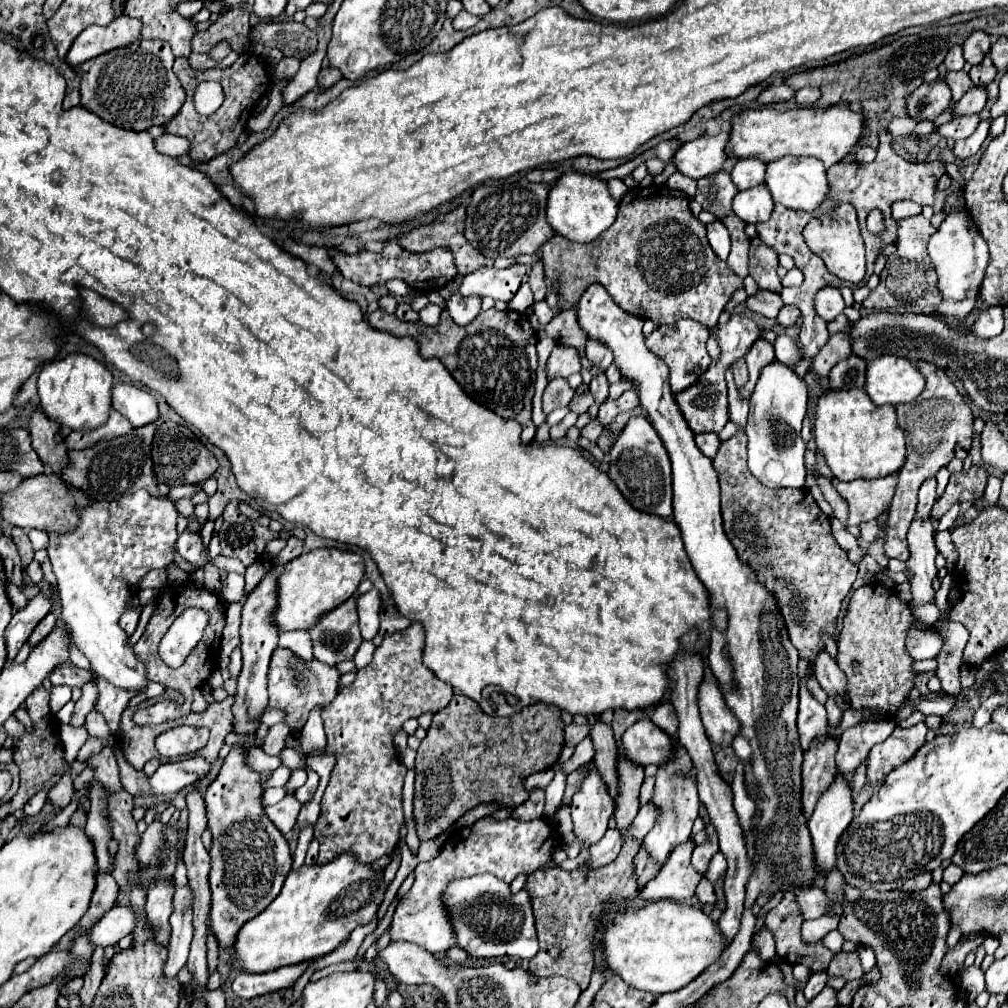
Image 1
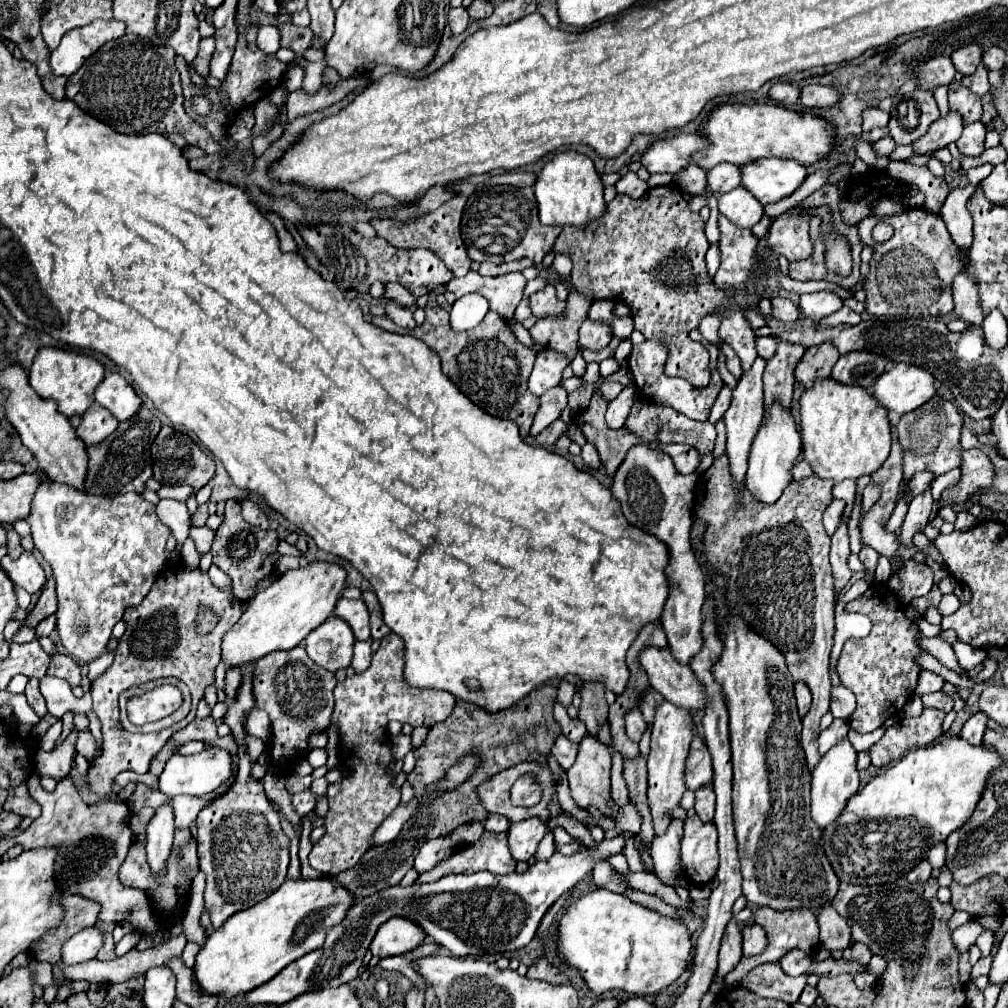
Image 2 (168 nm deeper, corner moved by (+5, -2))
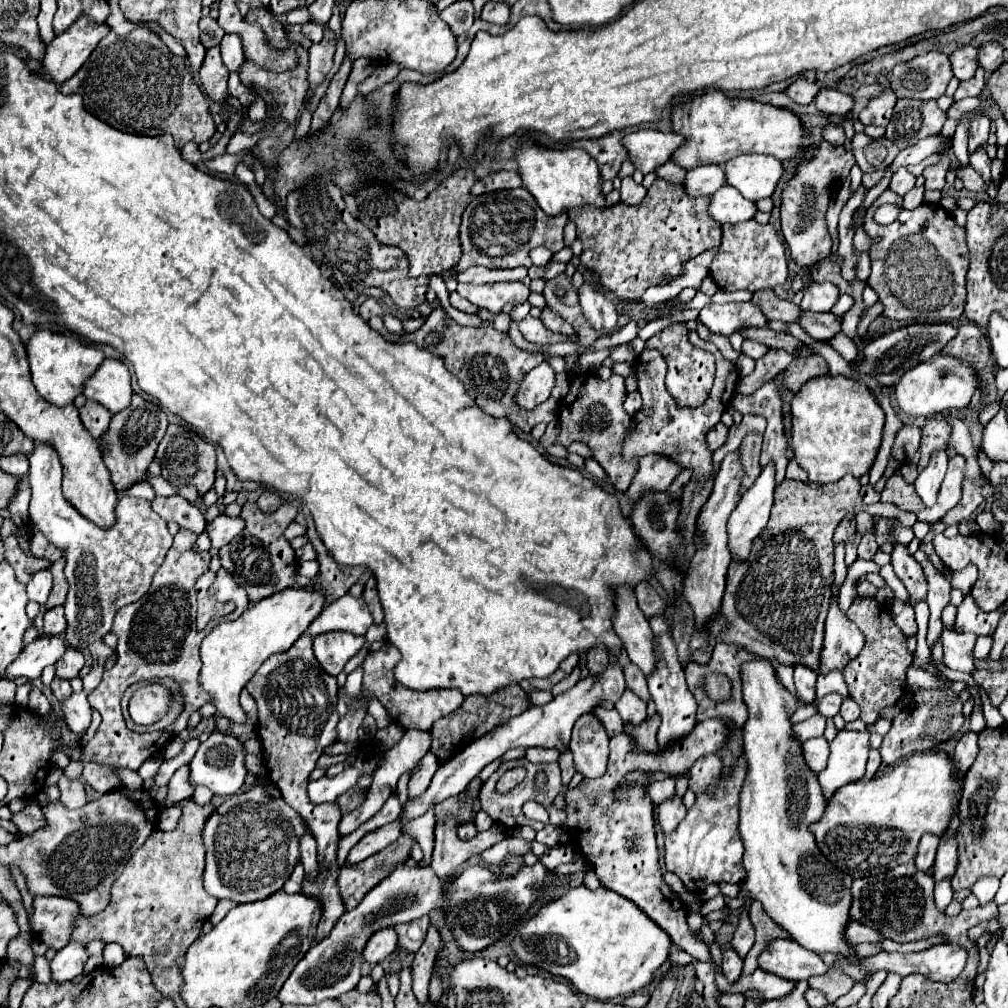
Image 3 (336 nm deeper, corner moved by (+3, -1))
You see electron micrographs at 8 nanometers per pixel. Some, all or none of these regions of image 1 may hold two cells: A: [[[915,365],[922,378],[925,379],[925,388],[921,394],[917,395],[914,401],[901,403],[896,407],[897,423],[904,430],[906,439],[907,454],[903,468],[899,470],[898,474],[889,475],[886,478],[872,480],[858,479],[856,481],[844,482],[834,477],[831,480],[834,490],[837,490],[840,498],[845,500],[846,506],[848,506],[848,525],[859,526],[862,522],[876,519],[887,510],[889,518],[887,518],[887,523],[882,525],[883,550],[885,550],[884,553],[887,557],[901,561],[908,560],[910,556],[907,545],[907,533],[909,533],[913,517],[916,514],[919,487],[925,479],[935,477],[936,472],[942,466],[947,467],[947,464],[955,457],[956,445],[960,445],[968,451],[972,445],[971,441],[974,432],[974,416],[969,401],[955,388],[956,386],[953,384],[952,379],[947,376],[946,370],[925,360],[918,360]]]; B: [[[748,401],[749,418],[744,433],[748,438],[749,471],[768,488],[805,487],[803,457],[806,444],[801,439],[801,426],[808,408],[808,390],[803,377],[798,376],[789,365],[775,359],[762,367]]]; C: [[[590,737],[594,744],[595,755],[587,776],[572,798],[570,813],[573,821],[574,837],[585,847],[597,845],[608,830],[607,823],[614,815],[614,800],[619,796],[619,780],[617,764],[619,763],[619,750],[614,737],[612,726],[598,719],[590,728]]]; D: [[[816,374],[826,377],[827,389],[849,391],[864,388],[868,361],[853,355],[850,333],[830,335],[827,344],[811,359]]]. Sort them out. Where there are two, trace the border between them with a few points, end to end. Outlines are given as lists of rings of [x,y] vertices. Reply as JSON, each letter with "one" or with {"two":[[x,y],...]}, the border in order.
{"A":{"two":[[898,474],[896,486],[887,509]]},"B":"one","C":{"two":[[593,763],[608,792],[608,796],[613,801]]},"D":{"two":[[852,355],[839,361],[828,372],[827,377]]}}

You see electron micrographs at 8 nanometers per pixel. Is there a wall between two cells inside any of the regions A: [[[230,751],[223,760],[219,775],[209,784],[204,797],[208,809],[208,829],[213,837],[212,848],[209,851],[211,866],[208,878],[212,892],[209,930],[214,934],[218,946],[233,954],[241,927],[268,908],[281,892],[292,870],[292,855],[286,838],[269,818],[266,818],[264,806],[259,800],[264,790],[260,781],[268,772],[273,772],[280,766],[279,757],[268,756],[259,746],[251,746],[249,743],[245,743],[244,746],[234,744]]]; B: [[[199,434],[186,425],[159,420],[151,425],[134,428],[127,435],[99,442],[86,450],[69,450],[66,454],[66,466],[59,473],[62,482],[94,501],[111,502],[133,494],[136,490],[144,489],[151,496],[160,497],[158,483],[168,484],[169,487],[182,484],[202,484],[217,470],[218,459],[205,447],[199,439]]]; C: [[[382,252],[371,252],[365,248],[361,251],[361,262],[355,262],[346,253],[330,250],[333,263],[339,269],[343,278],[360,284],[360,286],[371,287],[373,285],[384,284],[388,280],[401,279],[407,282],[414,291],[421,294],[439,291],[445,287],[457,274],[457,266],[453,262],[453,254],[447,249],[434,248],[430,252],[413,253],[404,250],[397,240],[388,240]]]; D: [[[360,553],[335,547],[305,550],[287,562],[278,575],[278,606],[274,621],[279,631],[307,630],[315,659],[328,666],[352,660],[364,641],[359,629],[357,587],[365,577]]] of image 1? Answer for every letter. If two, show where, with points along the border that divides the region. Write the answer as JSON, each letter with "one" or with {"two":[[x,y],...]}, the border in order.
{"A":{"two":[[250,746],[247,746],[242,751],[243,760],[262,776]]},"B":{"two":[[156,423],[151,440],[150,457],[153,476],[158,482]]},"C":"one","D":{"two":[[355,595],[351,595],[334,608],[329,609],[312,625],[305,628]]}}

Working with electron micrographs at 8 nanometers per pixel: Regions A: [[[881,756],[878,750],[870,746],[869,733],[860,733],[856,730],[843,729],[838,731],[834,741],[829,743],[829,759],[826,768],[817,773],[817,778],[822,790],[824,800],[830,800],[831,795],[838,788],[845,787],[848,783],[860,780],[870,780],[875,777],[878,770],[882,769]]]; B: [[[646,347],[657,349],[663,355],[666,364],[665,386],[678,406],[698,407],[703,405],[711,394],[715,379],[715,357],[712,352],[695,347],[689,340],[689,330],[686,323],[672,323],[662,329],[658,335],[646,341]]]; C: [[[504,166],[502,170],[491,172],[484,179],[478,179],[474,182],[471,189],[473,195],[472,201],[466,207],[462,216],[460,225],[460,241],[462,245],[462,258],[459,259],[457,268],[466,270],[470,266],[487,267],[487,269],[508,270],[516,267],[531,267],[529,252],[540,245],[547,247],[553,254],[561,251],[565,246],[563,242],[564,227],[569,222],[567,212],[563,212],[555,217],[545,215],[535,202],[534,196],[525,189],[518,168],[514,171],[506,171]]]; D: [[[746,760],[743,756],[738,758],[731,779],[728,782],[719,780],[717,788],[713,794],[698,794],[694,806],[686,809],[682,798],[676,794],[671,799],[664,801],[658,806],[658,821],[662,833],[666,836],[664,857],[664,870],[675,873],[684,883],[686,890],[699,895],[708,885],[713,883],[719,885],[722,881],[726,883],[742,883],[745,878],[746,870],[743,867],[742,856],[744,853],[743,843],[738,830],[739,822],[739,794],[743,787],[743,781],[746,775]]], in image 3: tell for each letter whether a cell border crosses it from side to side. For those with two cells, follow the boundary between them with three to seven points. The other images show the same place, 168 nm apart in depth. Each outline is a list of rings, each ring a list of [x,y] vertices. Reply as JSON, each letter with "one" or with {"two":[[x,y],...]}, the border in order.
{"A":{"two":[[871,748],[868,751],[863,779]]},"B":"one","C":{"two":[[522,186],[491,190],[473,196]]},"D":{"two":[[687,810],[675,828],[666,836]]}}

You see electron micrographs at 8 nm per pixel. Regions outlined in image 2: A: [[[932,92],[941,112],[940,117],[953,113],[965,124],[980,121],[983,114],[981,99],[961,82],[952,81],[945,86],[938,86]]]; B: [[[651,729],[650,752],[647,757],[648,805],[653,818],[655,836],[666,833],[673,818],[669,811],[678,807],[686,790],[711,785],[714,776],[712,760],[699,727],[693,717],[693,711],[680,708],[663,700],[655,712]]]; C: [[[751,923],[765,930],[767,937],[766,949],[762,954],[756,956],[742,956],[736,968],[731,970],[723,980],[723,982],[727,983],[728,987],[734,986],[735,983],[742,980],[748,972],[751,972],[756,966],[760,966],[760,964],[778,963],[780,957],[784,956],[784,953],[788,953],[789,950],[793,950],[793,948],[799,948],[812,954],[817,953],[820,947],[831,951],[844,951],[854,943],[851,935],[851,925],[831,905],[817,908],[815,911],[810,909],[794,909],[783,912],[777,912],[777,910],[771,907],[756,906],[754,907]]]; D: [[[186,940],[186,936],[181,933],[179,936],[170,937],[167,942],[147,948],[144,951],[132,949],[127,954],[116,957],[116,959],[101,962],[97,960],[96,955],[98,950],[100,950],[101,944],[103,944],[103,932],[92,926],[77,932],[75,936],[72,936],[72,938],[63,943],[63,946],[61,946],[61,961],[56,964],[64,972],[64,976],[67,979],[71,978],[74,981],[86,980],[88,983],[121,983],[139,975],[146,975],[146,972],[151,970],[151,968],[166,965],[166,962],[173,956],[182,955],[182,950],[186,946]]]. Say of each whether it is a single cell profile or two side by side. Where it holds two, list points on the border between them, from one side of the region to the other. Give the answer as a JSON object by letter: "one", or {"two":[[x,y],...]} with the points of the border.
{"A":{"two":[[947,84],[947,105],[950,112]]},"B":{"two":[[698,732],[689,745],[685,760],[683,782],[687,788]]},"C":{"two":[[815,911],[818,929],[819,947]]},"D":{"two":[[95,958],[93,957],[82,963],[75,963],[70,966],[61,961]]}}

